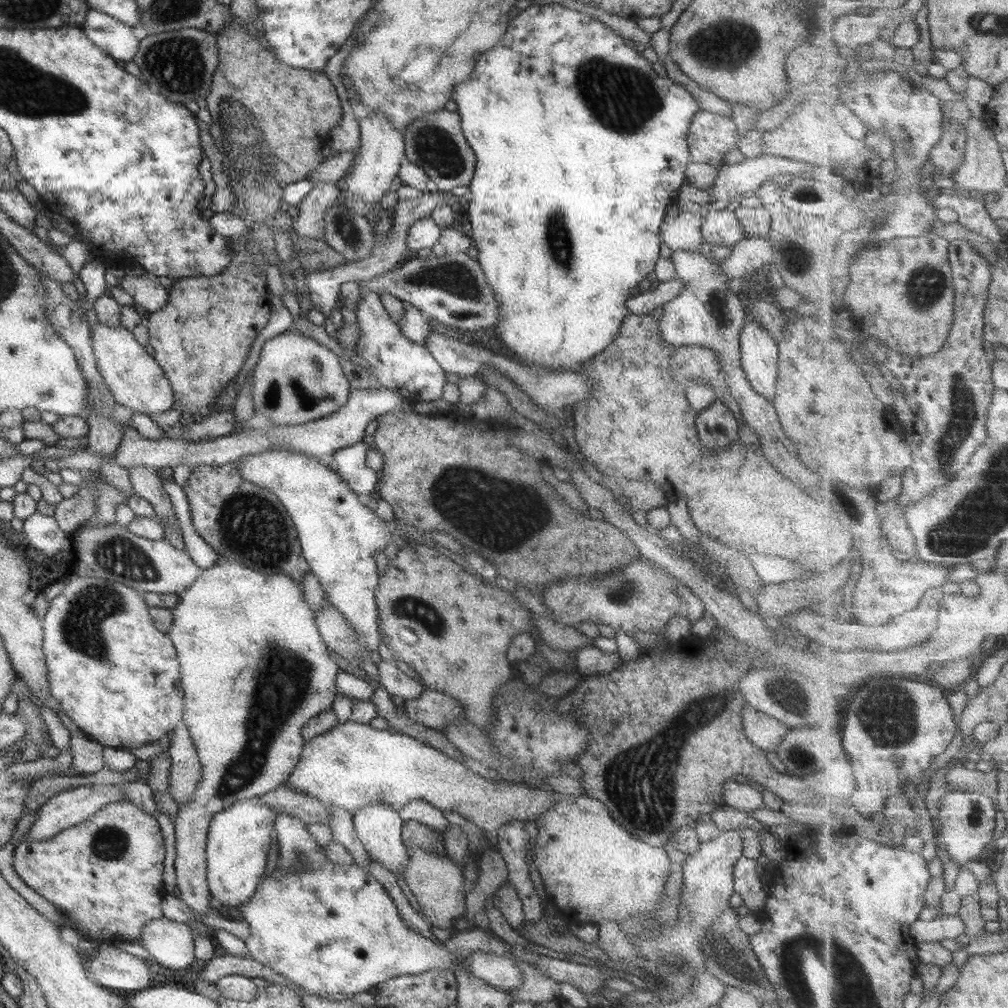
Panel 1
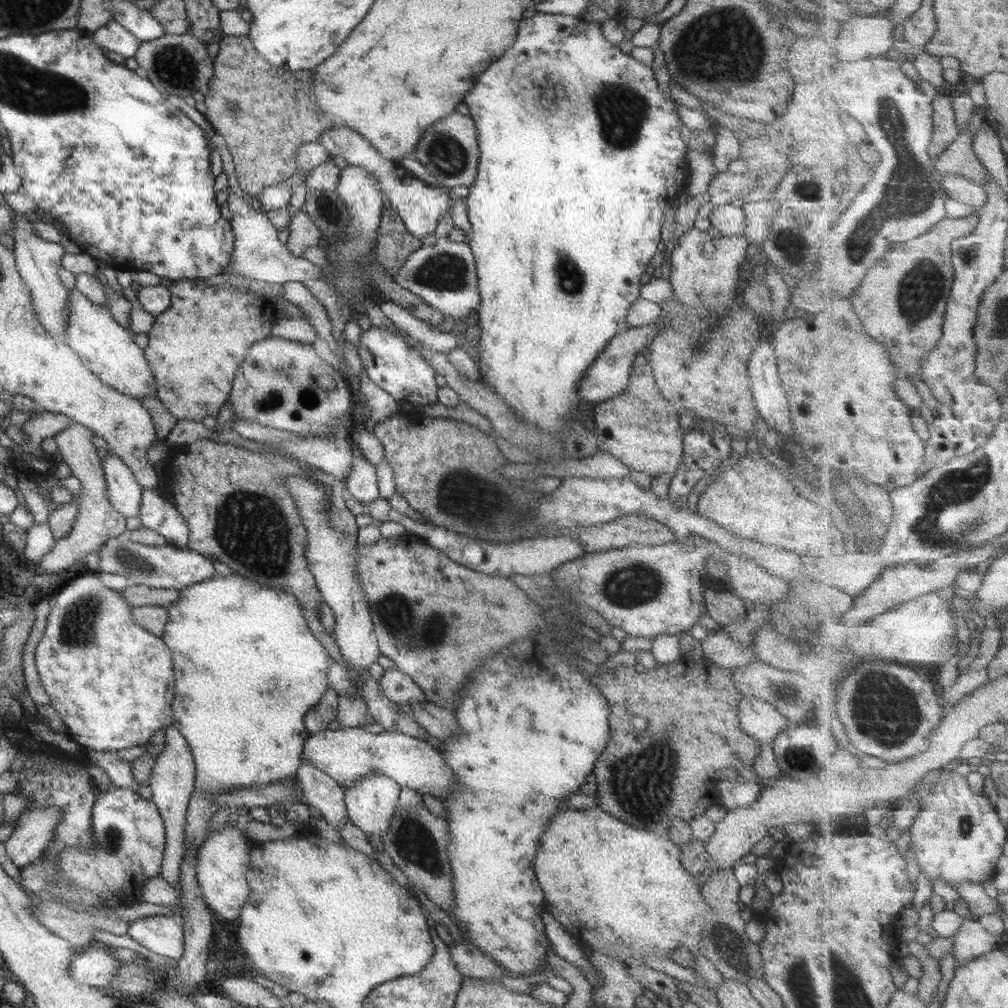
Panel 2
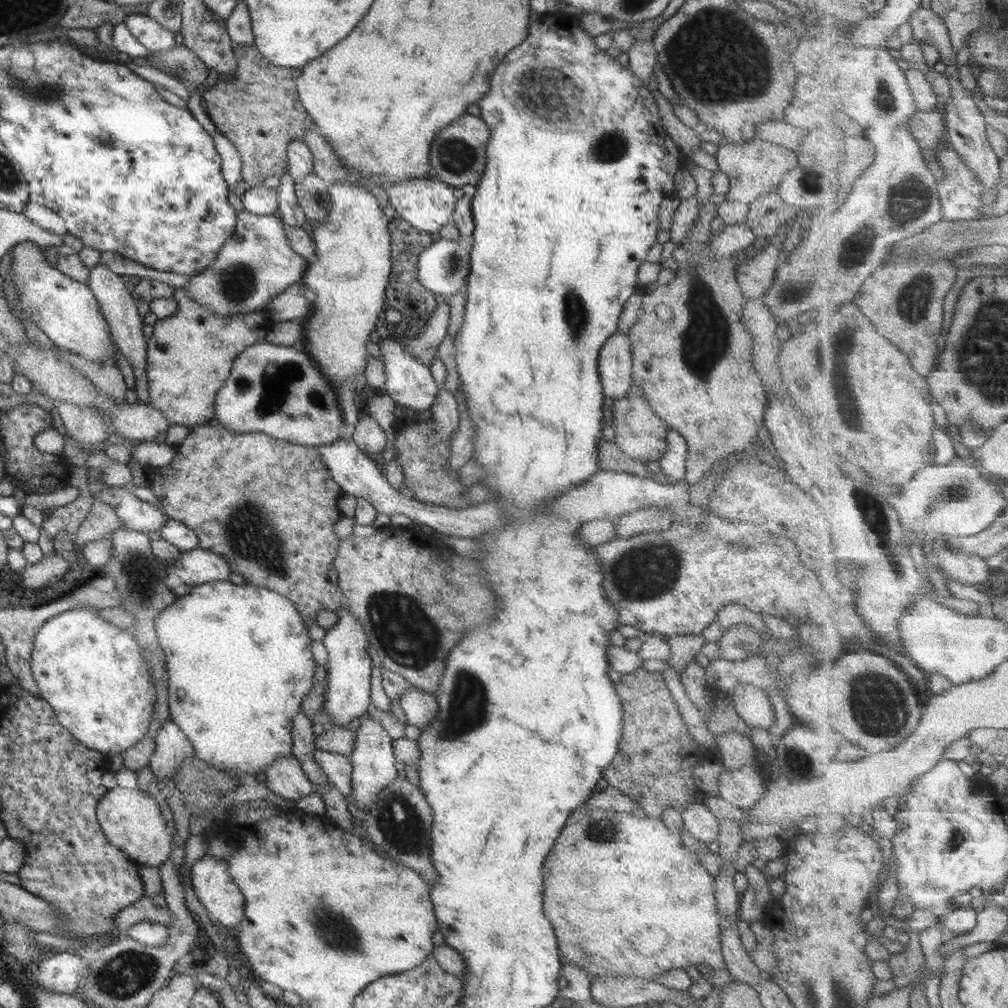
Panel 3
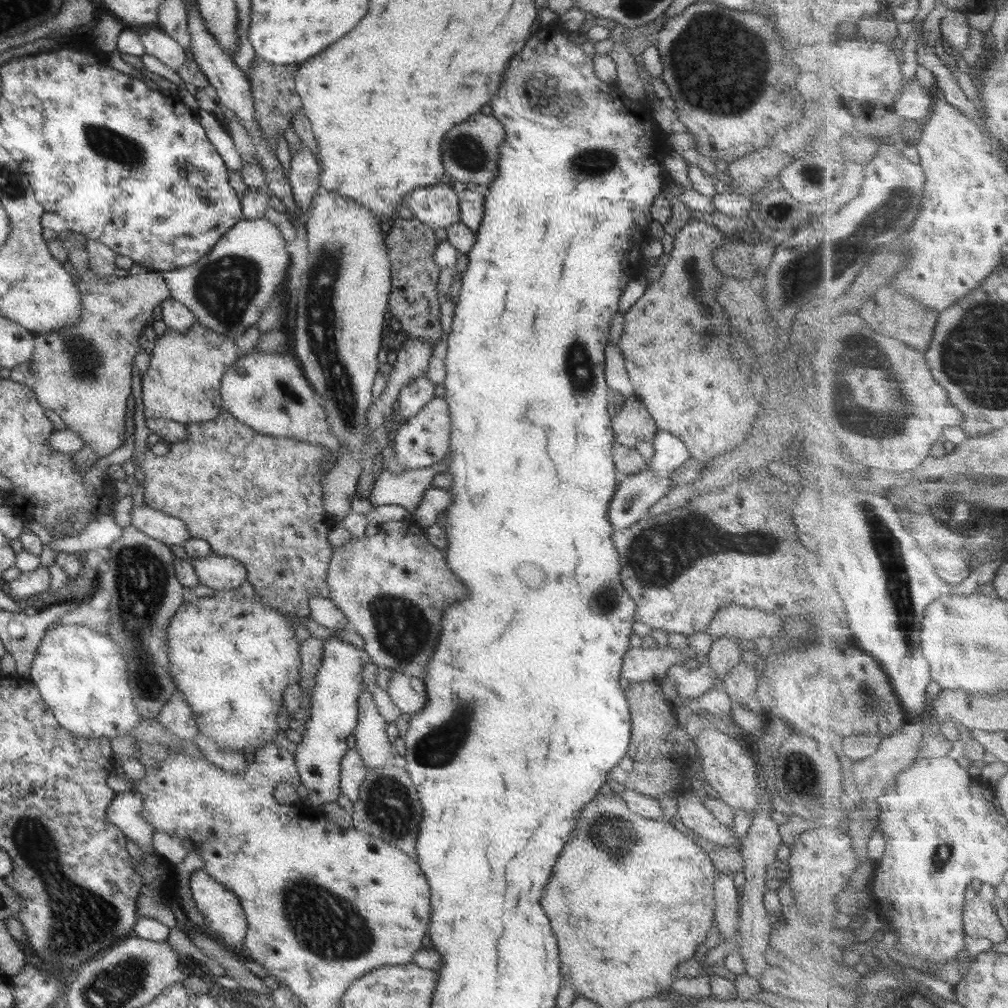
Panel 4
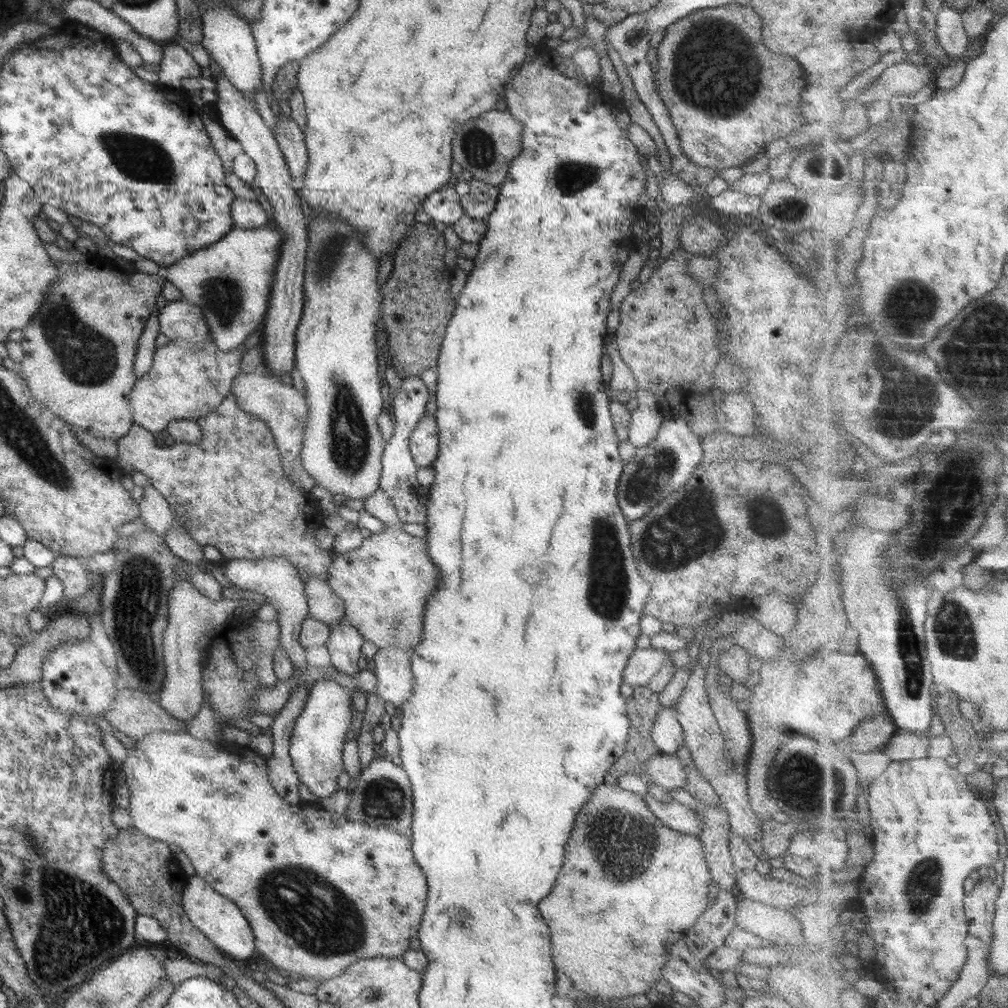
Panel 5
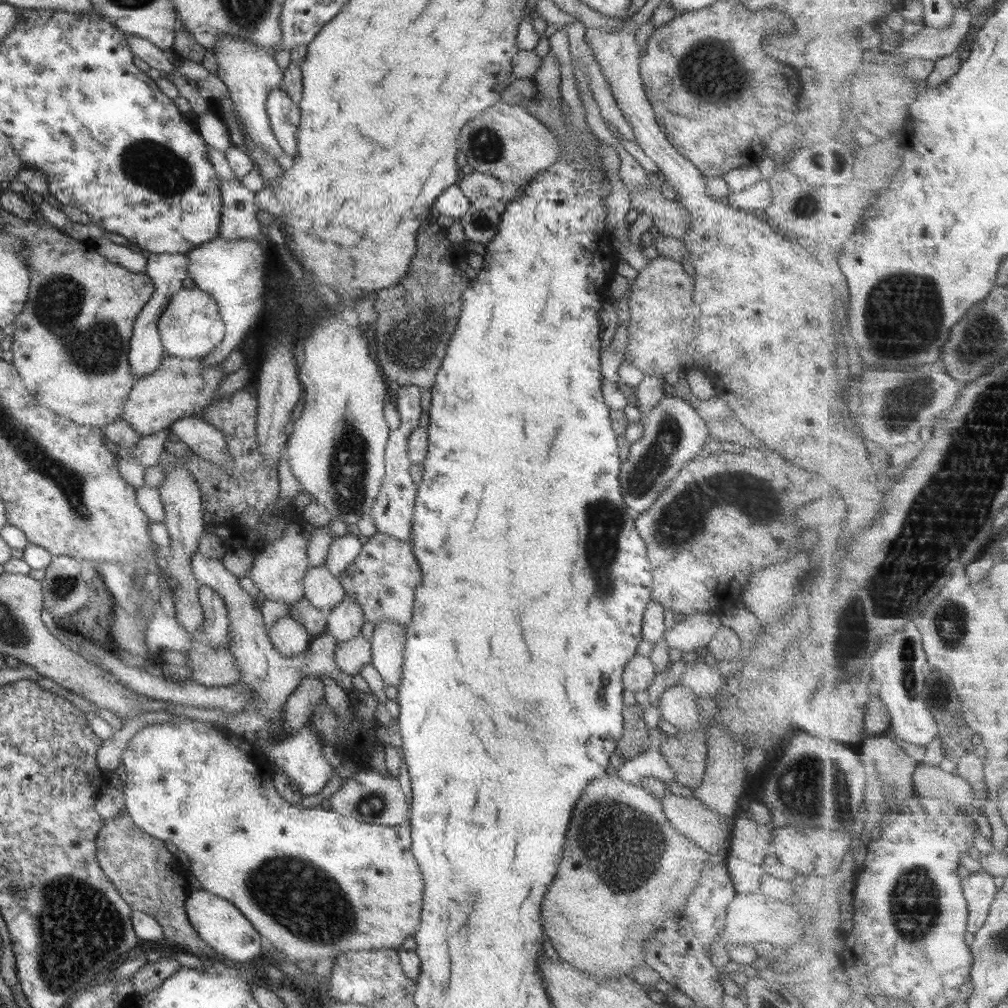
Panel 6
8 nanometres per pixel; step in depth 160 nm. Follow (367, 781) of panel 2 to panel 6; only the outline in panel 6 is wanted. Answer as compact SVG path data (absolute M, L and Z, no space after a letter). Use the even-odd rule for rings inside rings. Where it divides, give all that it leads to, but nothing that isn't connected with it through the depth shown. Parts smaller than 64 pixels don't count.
M345 594L342 601L332 608L326 617L326 632L334 638L337 645L360 634L363 622L362 610L350 596Z

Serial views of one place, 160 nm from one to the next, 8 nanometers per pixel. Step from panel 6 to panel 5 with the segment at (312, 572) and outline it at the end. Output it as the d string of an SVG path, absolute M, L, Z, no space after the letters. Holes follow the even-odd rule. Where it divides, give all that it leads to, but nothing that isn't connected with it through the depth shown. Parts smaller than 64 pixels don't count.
M310 578L304 584L308 616L331 627L344 616L343 601L320 578Z

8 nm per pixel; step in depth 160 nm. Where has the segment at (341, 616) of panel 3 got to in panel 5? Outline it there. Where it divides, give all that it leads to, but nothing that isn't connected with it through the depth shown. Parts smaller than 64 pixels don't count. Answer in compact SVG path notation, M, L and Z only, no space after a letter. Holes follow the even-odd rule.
M321 679L315 681L310 687L303 710L295 720L288 747L288 756L298 780L307 787L307 790L315 796L317 801L331 796L337 789L337 776L342 771L341 748L343 748L343 741L345 741L347 730L350 729L351 725L351 705L351 693L346 688L333 679Z

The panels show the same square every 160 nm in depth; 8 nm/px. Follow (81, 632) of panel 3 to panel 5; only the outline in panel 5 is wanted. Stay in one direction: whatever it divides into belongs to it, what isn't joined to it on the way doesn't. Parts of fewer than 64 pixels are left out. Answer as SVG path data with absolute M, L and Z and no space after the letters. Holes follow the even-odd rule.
M73 638L71 641L54 646L43 658L41 678L38 683L45 700L57 712L66 718L103 717L106 710L112 708L114 696L118 693L115 687L115 670L106 666L99 649L87 639Z

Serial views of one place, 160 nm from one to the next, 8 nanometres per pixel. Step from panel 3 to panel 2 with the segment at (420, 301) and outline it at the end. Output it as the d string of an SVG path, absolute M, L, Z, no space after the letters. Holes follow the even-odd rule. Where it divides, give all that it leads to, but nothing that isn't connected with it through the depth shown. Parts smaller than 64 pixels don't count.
M389 206L383 208L376 228L375 257L379 265L393 276L407 256L421 247L419 238L411 236L397 213Z

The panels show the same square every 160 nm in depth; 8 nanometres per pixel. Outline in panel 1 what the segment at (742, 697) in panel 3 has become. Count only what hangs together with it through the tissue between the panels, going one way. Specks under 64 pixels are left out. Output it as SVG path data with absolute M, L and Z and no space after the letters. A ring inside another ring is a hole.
M746 703L742 709L741 724L747 740L766 752L776 752L789 730L774 718L755 710Z

